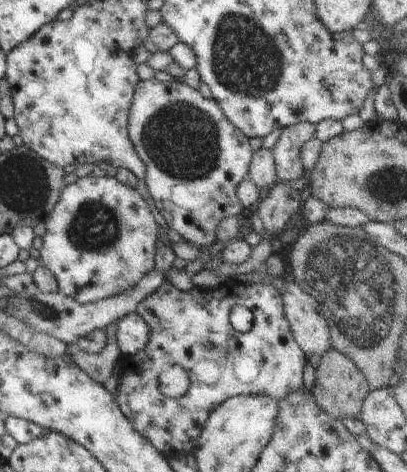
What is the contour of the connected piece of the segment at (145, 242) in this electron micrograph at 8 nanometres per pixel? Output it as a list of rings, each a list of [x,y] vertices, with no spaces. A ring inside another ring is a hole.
[[[91,174],[83,178],[78,178],[76,182],[71,185],[64,186],[50,217],[46,221],[45,225],[46,231],[42,235],[42,247],[39,253],[40,264],[44,267],[47,267],[50,270],[50,273],[55,277],[55,280],[58,284],[58,291],[62,292],[64,295],[71,297],[73,300],[76,300],[81,304],[89,304],[92,302],[97,302],[98,300],[103,300],[104,298],[112,297],[113,295],[118,295],[122,290],[125,290],[127,287],[133,286],[135,283],[138,283],[138,280],[146,275],[150,270],[154,270],[154,255],[156,253],[156,241],[158,241],[158,224],[152,216],[152,212],[148,207],[148,203],[142,198],[138,189],[137,191],[132,189],[129,186],[123,185],[120,181],[116,180],[115,177],[96,177]]]

